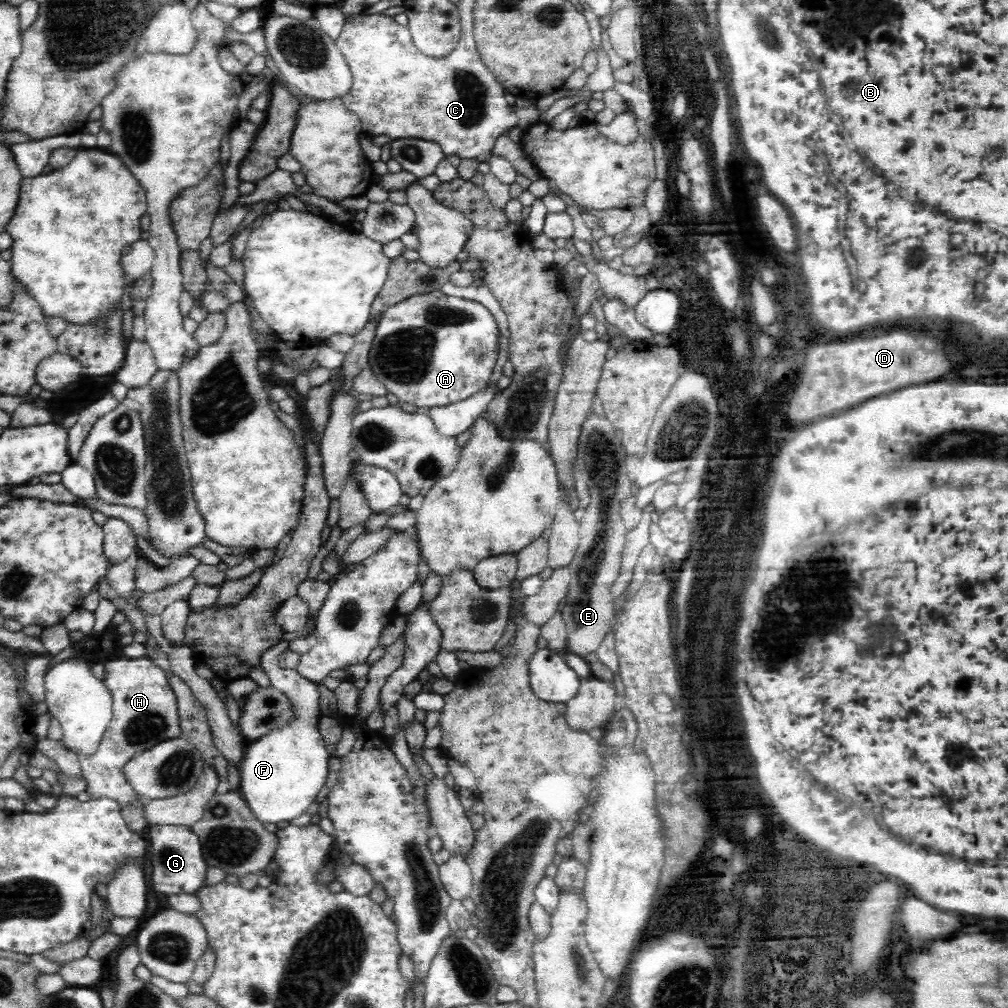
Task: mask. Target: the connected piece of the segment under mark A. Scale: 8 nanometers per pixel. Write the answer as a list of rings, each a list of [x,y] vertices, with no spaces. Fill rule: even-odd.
[[[441,290],[418,293],[385,309],[377,320],[369,352],[369,368],[378,382],[401,402],[420,410],[443,407],[464,400],[486,387],[497,359],[499,327],[490,309],[480,301],[445,296]]]

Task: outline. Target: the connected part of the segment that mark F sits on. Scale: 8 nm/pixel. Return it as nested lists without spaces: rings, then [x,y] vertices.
[[[282,640],[267,650],[262,655],[261,665],[272,687],[288,697],[295,717],[288,724],[249,742],[238,767],[241,778],[238,792],[242,794],[256,820],[262,824],[272,822],[285,825],[304,814],[326,784],[328,763],[331,760],[326,749],[327,743],[318,731],[318,720],[322,716],[318,702],[318,684],[300,676],[294,669],[279,665],[279,656],[289,646],[290,642]]]

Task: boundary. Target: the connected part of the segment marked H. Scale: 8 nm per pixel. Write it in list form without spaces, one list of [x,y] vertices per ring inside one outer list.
[[[148,657],[120,658],[110,660],[103,665],[106,671],[106,678],[103,682],[112,694],[111,722],[108,723],[107,730],[103,732],[103,739],[98,750],[96,750],[96,754],[88,756],[87,759],[84,755],[79,755],[78,760],[80,761],[81,777],[87,784],[85,790],[89,794],[89,799],[110,798],[118,801],[120,808],[124,808],[124,806],[130,806],[130,804],[134,805],[134,802],[140,798],[124,778],[124,764],[128,763],[135,755],[160,744],[161,741],[181,736],[179,708],[177,698],[168,683],[168,678],[166,678],[166,672],[155,665]]]

